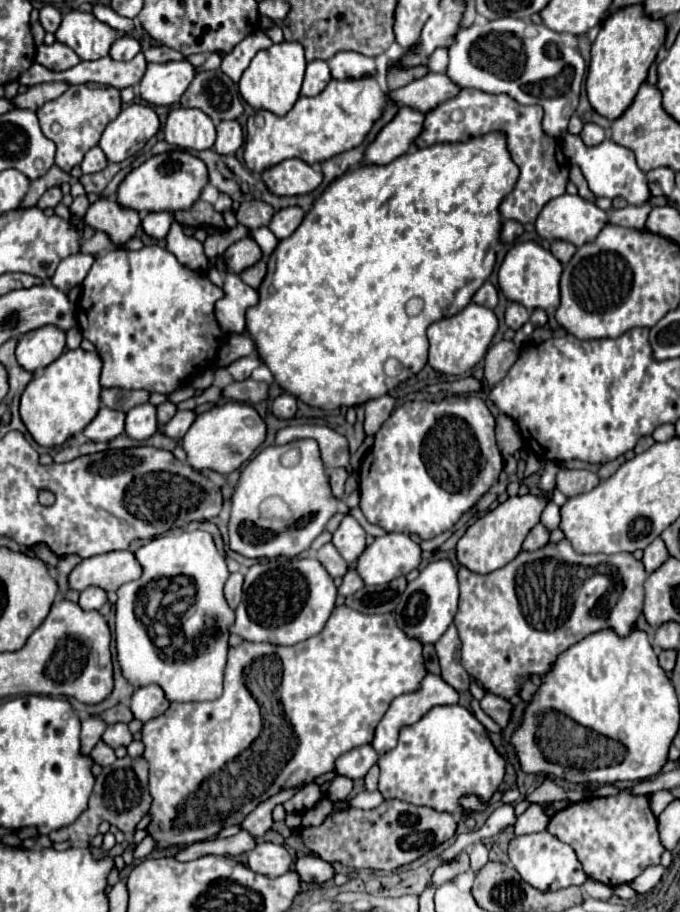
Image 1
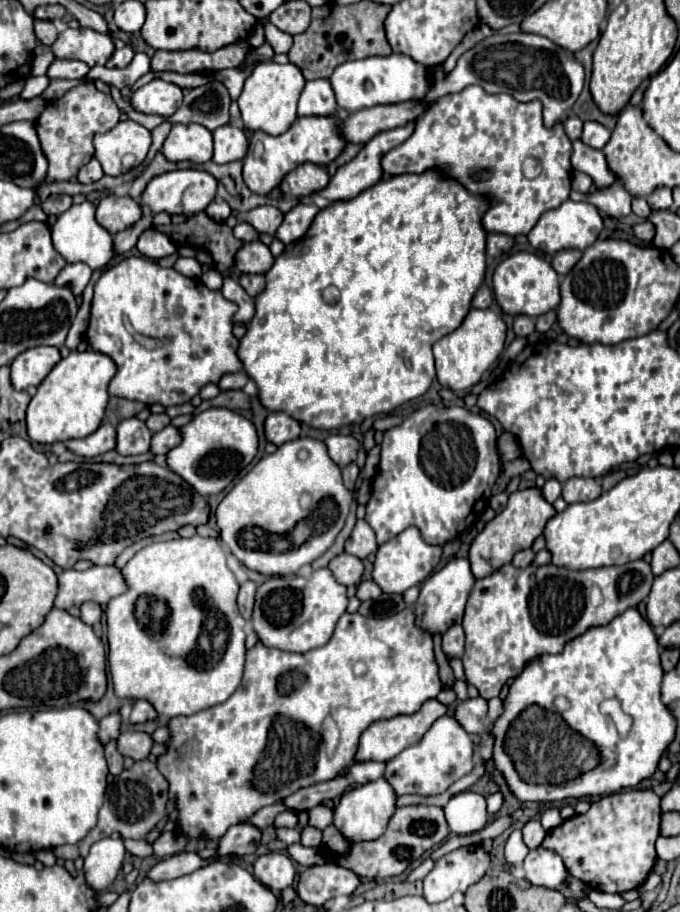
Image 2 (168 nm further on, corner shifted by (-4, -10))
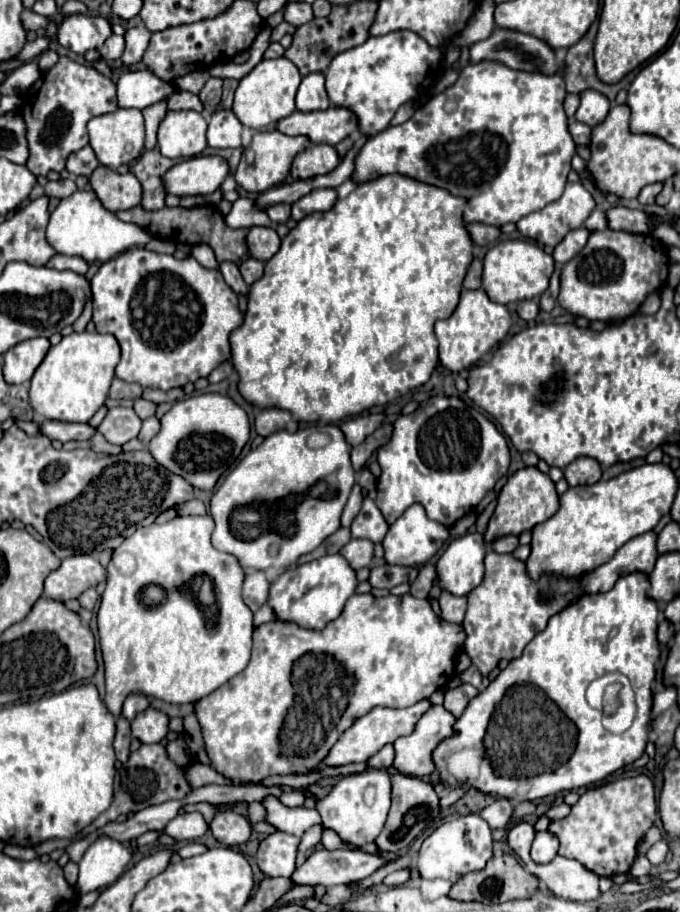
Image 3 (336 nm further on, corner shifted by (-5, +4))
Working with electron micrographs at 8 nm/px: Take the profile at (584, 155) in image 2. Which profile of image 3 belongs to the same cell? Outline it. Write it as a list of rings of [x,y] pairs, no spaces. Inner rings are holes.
[[[571,121],[569,123],[569,133],[571,133],[575,143],[589,145],[589,137],[591,137],[591,127],[589,125],[585,125],[581,121]]]

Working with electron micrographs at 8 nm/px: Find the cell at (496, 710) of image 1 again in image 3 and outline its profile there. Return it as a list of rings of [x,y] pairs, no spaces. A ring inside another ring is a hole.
[[[459,685],[459,687],[455,687],[455,689],[449,689],[449,691],[445,693],[445,703],[443,703],[443,707],[445,707],[451,715],[459,717],[459,715],[465,711],[467,703],[475,697],[475,693],[479,693],[479,691],[477,691],[473,685]]]

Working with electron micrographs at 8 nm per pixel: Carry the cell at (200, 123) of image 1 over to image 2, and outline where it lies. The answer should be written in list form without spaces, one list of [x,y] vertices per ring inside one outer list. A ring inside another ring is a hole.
[[[198,123],[172,125],[162,153],[168,161],[206,163],[212,159],[212,133]]]

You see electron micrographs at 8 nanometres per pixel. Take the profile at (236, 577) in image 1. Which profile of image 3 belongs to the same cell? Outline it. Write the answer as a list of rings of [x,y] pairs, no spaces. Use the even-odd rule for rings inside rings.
[[[249,571],[243,583],[243,601],[251,611],[257,611],[269,599],[269,581],[263,571]]]

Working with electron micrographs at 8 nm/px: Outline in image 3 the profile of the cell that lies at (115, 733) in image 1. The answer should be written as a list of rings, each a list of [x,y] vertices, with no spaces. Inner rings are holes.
[[[147,707],[143,713],[139,713],[139,717],[131,721],[131,731],[133,737],[141,743],[159,743],[169,733],[169,715]]]

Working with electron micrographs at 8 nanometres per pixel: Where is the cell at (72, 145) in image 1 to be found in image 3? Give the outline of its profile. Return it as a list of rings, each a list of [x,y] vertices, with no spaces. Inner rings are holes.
[[[59,57],[51,69],[41,73],[41,77],[25,93],[21,93],[21,105],[17,113],[25,121],[29,143],[29,159],[25,167],[35,175],[63,171],[69,153],[75,153],[89,143],[87,121],[95,115],[111,113],[115,109],[115,83],[109,77],[91,65],[87,67],[71,57]]]

